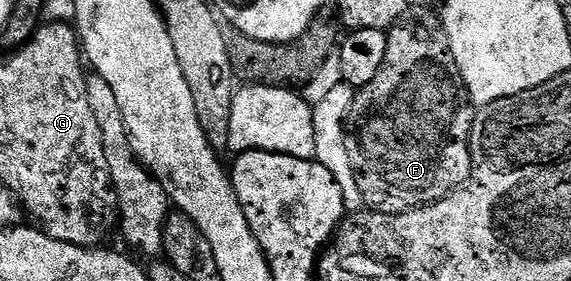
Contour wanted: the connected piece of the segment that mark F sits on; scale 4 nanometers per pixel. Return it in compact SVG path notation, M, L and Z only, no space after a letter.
M404 19L391 26L387 33L385 63L381 63L381 71L377 71L377 79L373 79L373 83L369 83L356 92L351 108L347 110L341 147L349 155L353 189L363 196L363 201L367 204L364 206L373 213L404 213L410 209L418 209L420 205L431 205L434 201L443 200L456 189L466 185L471 179L471 124L476 110L471 104L471 96L468 95L467 88L463 86L459 68L451 54L451 48L447 42L447 32L444 31L442 24L435 22L434 25L431 21L411 20Z

